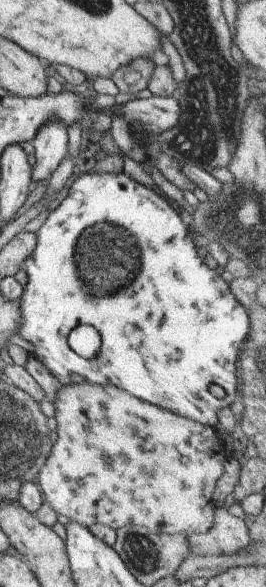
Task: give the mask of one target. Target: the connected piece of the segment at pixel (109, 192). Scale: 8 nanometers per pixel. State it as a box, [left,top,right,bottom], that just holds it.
[18,169,250,427]

